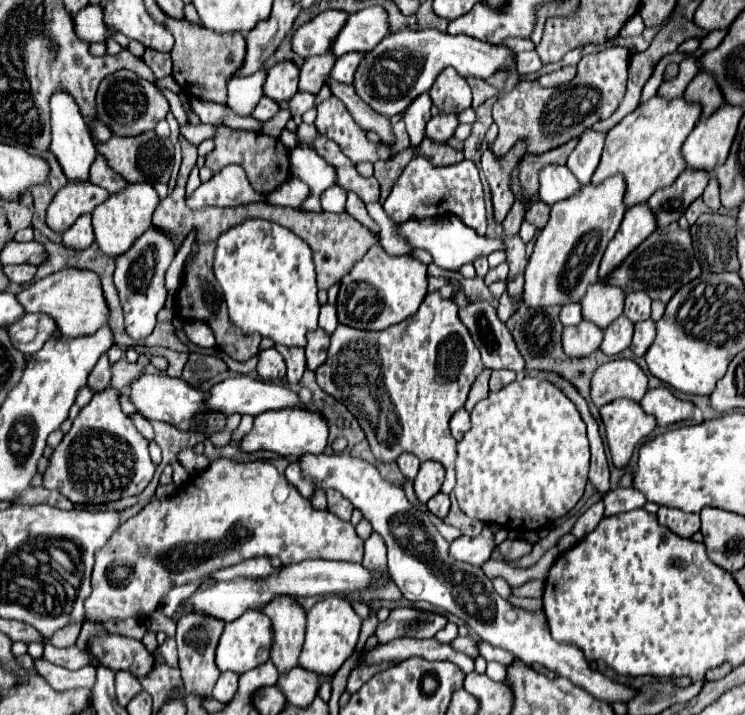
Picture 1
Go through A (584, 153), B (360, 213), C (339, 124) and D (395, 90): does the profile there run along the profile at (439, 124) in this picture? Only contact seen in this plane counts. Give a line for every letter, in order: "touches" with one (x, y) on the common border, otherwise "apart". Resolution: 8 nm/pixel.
A: apart
B: apart
C: apart
D: apart

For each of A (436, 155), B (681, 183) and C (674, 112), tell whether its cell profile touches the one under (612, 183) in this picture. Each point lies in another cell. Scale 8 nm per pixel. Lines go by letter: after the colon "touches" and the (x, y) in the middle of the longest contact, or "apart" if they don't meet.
A: apart
B: apart
C: touches (624, 185)

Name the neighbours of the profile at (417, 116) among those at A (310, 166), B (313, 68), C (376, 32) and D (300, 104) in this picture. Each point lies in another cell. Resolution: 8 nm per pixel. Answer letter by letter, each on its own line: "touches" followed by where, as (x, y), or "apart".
A: apart
B: apart
C: apart
D: apart

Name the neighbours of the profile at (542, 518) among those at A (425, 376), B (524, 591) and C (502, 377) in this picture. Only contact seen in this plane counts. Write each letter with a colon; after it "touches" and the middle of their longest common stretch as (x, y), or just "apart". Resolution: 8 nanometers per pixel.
A: touches (453, 466)
B: apart
C: touches (504, 385)

